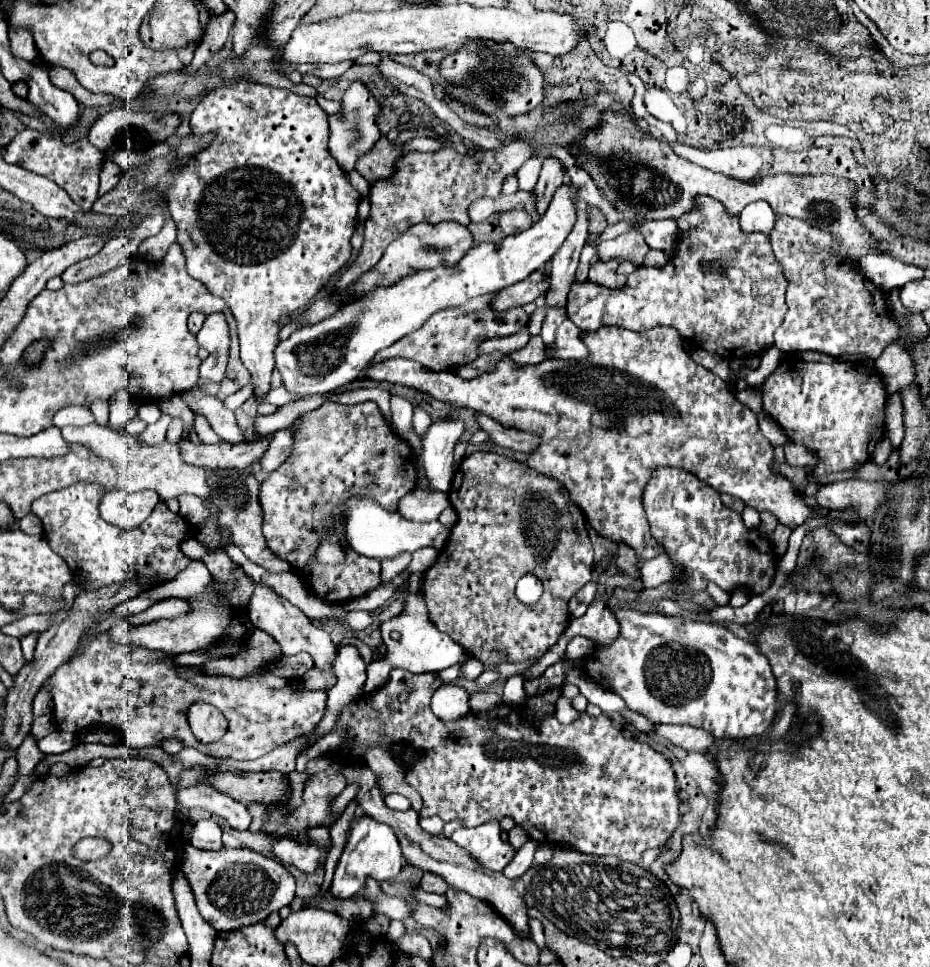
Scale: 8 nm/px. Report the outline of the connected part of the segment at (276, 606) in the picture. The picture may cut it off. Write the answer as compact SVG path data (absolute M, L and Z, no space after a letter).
M256 584L248 605L248 619L252 621L254 627L270 633L278 641L284 655L296 655L300 651L306 651L312 655L316 669L332 673L332 663L336 659L338 645L330 639L330 635L324 629L316 627L298 607L294 607L288 599L282 599L271 588Z

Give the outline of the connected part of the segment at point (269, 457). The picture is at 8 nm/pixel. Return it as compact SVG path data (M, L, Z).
M294 425L286 427L286 429L280 429L280 431L276 431L272 435L270 445L268 445L268 451L260 459L264 473L274 471L288 457L288 453L292 451L292 429L294 429Z

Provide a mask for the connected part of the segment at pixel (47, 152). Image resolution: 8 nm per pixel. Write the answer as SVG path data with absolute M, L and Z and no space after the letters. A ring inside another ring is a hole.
M34 129L20 131L4 151L4 161L48 177L50 181L60 185L70 195L70 199L76 205L80 205L84 211L90 211L94 201L98 199L98 175L100 175L102 159L104 159L104 153L96 149L94 145L90 145L86 137L74 141L72 145L64 145L60 135L50 137Z

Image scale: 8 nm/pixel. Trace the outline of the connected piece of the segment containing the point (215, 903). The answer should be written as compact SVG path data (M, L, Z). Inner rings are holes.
M188 849L180 871L188 879L200 915L216 931L228 931L260 923L268 917L268 913L272 913L272 909L282 909L294 899L294 877L280 863L252 849ZM230 865L240 865L240 879L232 875Z

